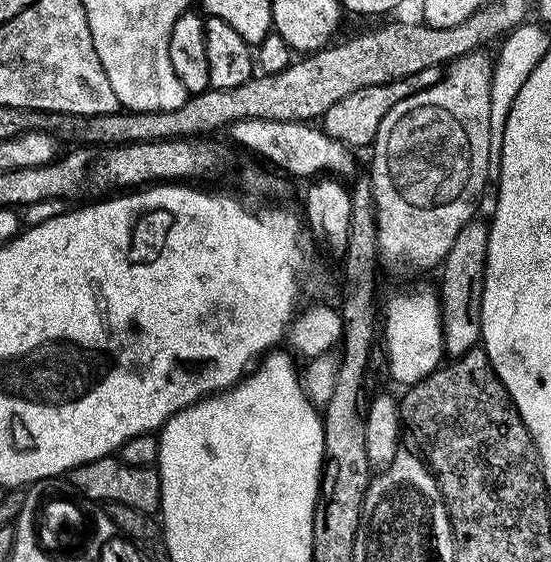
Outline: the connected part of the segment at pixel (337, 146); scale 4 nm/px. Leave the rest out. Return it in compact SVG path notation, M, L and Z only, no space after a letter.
M241 119L237 123L233 123L231 126L229 126L229 134L230 133L232 139L235 140L241 148L248 149L249 152L256 153L257 156L264 157L264 159L267 161L272 161L273 164L277 165L281 169L284 169L284 171L287 173L292 173L292 175L295 177L311 177L307 179L315 179L318 178L320 175L338 175L340 178L347 179L356 172L356 170L354 171L355 157L353 154L351 154L354 152L352 152L352 150L348 148L348 146L344 145L342 141L333 139L329 136L328 133L324 133L322 128L320 128L320 126L315 123L308 123L305 121L278 121L277 119Z

